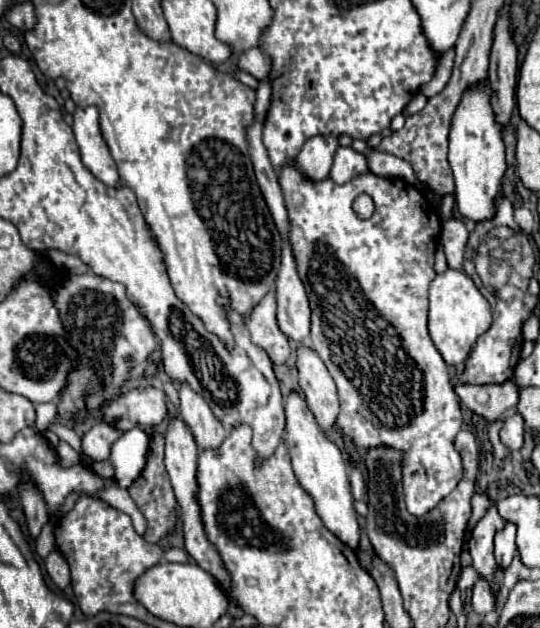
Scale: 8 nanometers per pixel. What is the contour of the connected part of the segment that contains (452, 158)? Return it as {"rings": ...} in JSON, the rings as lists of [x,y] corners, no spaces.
{"rings":[[[489,82],[469,88],[455,112],[449,132],[449,164],[455,178],[455,202],[461,216],[473,222],[493,220],[495,200],[501,196],[501,178],[507,168],[501,126],[495,122],[489,96]]]}

